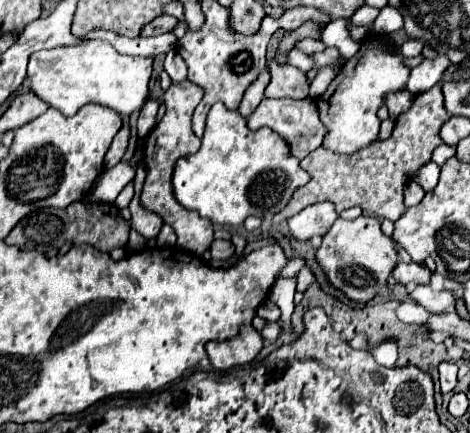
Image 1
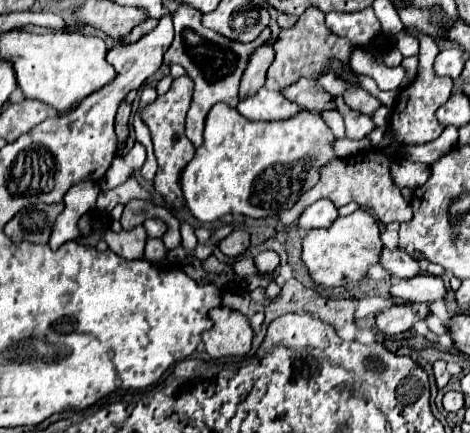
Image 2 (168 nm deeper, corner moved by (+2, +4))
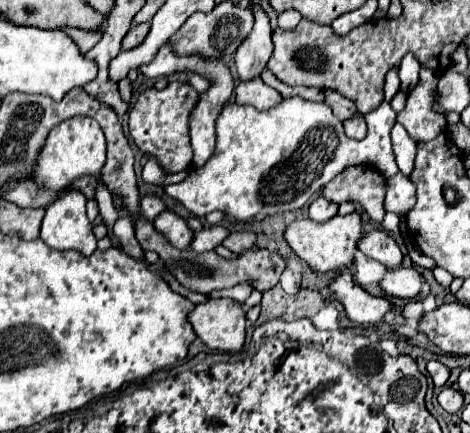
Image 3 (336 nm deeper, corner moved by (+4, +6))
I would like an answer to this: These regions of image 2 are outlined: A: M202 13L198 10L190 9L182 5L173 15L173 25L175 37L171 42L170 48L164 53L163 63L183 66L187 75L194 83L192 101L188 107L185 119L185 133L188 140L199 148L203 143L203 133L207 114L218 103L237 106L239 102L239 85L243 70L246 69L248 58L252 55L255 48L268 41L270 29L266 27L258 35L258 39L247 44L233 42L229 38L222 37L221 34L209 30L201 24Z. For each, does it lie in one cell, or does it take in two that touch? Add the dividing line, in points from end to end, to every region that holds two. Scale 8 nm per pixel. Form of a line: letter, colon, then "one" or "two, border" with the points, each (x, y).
A: one

